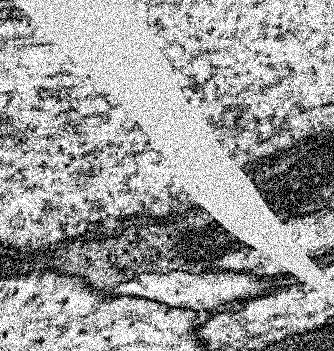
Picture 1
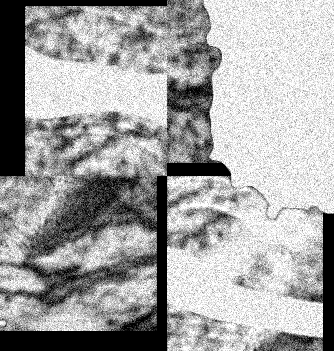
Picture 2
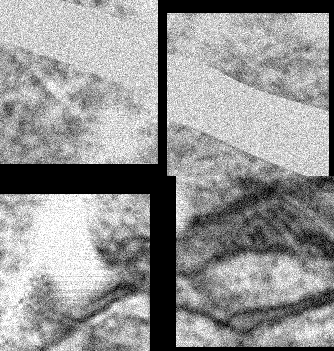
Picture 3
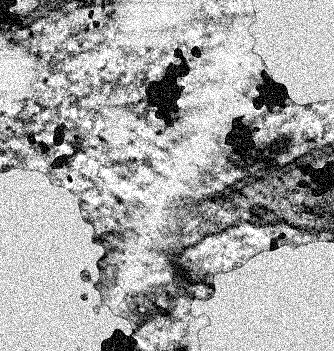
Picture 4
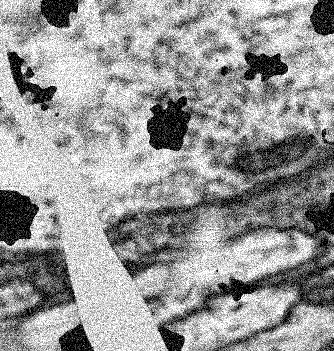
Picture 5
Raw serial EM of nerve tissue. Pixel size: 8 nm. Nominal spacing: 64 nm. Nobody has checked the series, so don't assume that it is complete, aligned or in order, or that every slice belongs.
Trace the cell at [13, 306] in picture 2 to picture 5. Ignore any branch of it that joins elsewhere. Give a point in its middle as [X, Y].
[232, 316]

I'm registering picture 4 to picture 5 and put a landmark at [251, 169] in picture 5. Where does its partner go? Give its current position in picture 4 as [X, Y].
[237, 166]

